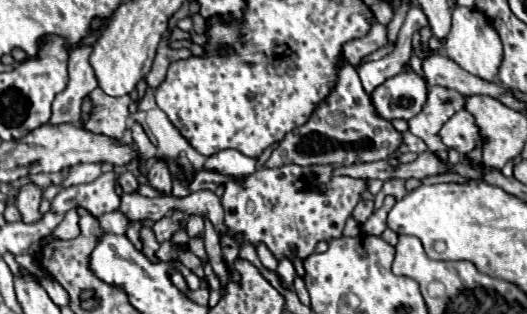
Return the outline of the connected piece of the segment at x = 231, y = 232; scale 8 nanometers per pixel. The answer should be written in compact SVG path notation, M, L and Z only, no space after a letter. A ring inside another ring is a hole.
M284 164L276 170L260 168L250 176L228 178L224 184L222 208L228 236L242 236L244 242L266 244L276 260L306 260L320 240L340 238L354 206L368 190L368 180L336 176L334 164L298 166ZM294 248L298 250L294 254Z

